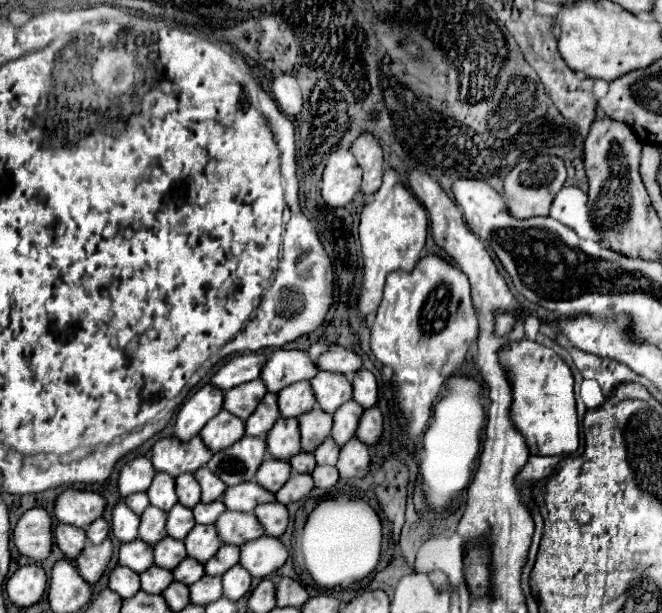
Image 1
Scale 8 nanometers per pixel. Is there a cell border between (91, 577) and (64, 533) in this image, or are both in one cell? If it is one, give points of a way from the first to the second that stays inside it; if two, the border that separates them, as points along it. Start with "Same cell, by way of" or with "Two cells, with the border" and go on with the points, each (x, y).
Two cells, with the border (74, 562), (74, 560), (80, 555), (80, 552), (82, 552), (84, 546), (86, 546), (88, 542)

